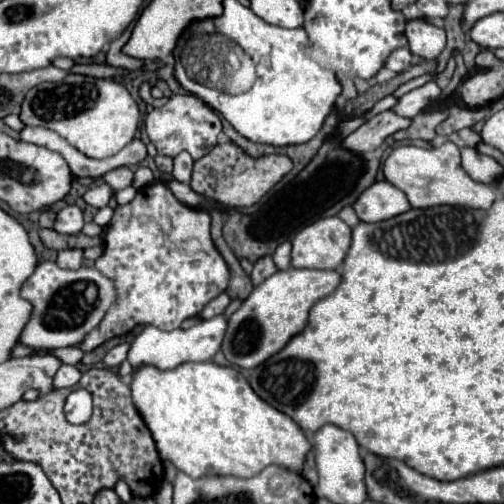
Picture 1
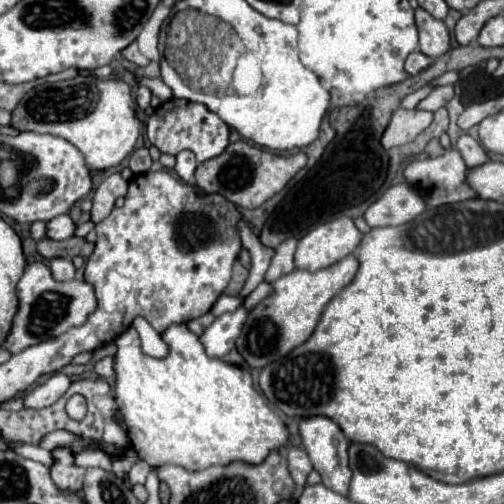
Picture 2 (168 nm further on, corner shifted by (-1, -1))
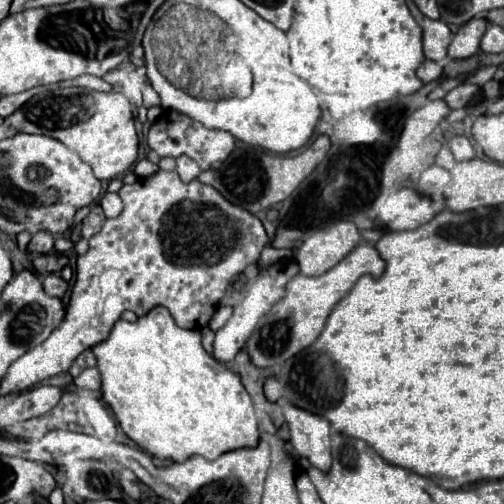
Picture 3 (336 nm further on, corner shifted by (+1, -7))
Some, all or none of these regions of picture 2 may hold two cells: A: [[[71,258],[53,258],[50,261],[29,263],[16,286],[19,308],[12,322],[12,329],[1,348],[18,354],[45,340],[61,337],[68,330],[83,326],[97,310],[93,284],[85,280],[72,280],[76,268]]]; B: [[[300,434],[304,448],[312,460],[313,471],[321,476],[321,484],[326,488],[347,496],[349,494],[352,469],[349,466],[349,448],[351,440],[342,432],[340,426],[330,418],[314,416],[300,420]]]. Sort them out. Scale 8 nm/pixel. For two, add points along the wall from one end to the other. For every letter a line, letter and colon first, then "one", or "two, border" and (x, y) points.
A: two, border (48, 261), (47, 264), (51, 274), (56, 279), (71, 280)
B: one

